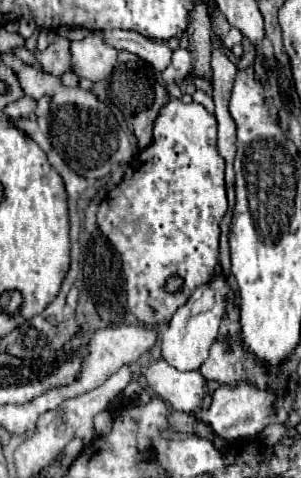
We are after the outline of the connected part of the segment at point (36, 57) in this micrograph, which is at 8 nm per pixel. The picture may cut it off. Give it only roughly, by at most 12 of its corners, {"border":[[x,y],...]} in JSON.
{"border":[[69,39],[53,43],[32,53],[16,49],[25,63],[61,77],[71,69]]}

